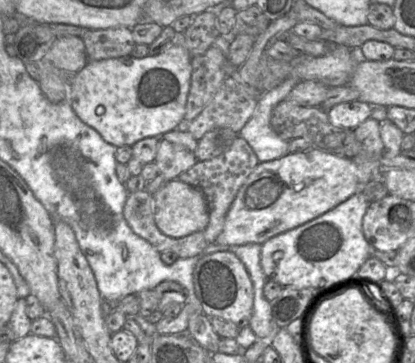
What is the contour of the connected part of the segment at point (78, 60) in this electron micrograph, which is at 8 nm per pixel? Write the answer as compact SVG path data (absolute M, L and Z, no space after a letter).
M59 37L47 53L48 58L60 71L77 73L88 62L85 45L80 37Z

